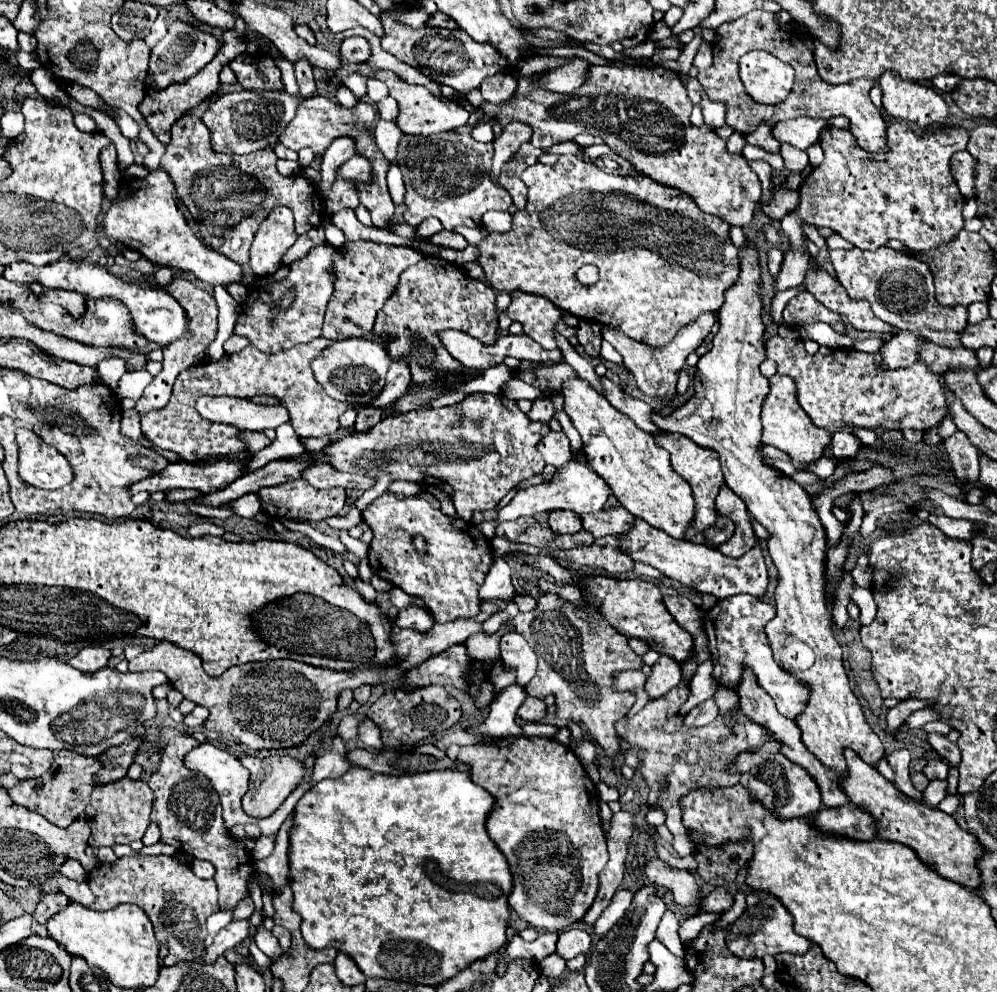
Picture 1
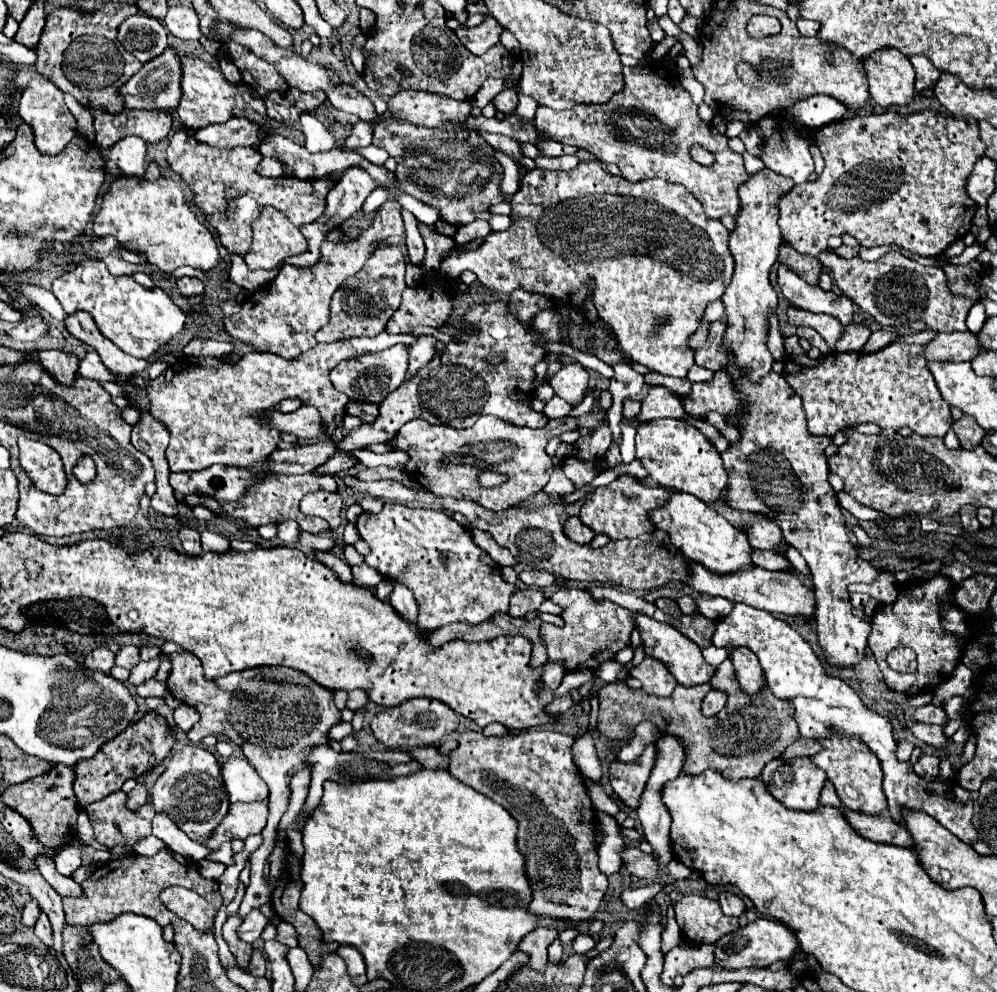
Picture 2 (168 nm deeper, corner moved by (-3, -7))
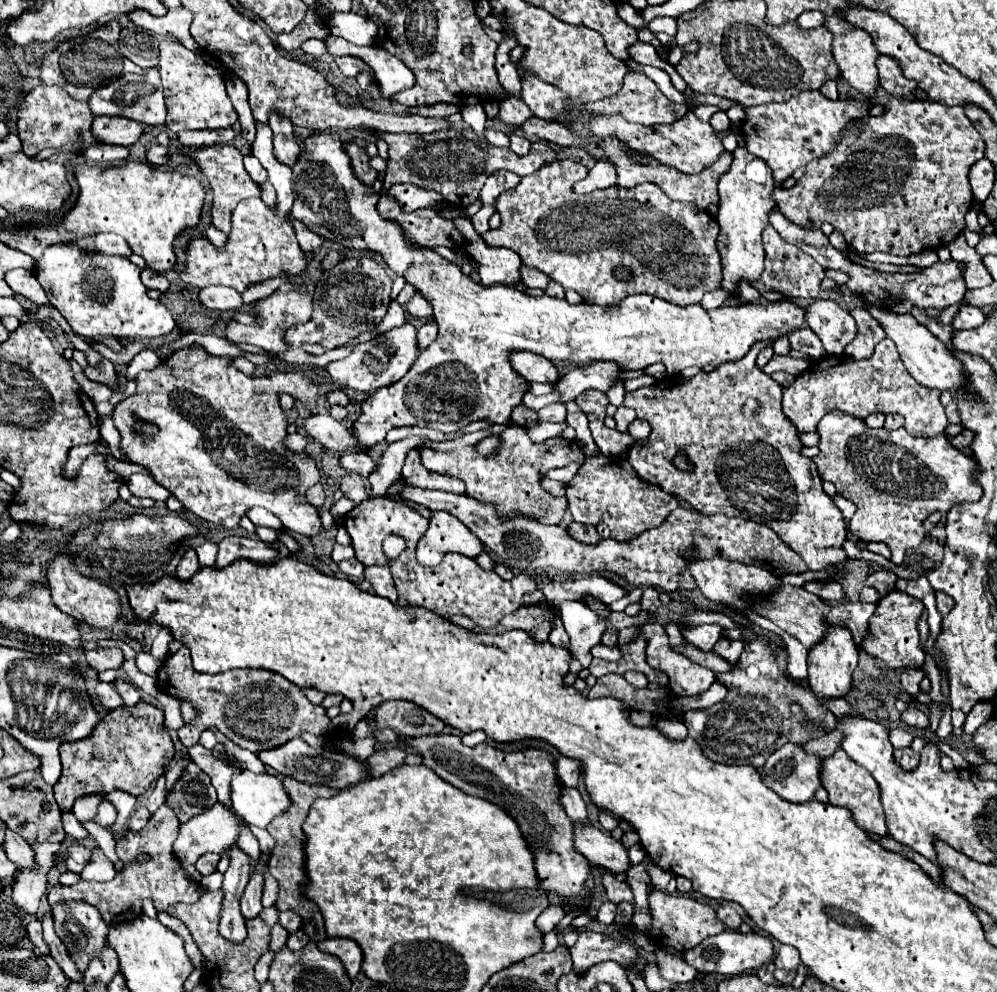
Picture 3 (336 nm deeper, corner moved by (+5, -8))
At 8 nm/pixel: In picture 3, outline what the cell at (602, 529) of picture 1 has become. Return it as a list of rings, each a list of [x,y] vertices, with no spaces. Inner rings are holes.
[[[620,456],[586,458],[578,474],[568,482],[566,498],[574,522],[592,526],[604,522],[610,528],[610,536],[618,542],[632,540],[644,530],[660,526],[662,520],[678,508],[676,496],[664,492],[660,486],[652,486],[650,482],[638,478],[628,460]]]

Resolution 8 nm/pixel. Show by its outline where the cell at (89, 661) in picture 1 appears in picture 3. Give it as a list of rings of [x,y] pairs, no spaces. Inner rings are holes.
[[[94,648],[90,652],[86,652],[86,660],[90,664],[90,668],[94,668],[96,672],[102,672],[102,670],[108,670],[108,668],[114,668],[118,670],[124,662],[124,654],[120,648]]]

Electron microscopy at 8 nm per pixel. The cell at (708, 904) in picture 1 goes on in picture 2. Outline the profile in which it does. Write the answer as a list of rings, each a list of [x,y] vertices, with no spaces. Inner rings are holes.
[[[684,895],[678,903],[674,903],[674,913],[682,935],[694,943],[716,943],[722,935],[740,927],[736,917],[720,911],[718,901],[698,895]]]

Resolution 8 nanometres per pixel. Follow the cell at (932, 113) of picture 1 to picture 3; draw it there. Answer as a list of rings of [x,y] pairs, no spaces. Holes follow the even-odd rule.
[[[856,28],[846,34],[834,34],[832,56],[840,70],[840,76],[852,88],[864,92],[866,96],[874,94],[878,86],[876,64],[874,64],[878,52],[872,44],[872,38],[868,38],[868,32]]]

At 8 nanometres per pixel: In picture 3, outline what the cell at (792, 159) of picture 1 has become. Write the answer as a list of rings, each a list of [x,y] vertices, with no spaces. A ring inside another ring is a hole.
[[[820,90],[802,92],[780,104],[760,104],[746,108],[746,120],[742,124],[742,134],[748,152],[762,158],[770,168],[778,184],[792,176],[800,166],[806,166],[814,158],[826,156],[840,140],[842,132],[854,120],[864,122],[870,118],[870,108],[874,98],[838,98],[830,100]]]

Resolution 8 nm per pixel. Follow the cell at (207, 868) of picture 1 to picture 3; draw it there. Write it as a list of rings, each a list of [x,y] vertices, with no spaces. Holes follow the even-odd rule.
[[[204,854],[204,856],[200,856],[198,862],[196,862],[196,870],[198,870],[202,876],[212,874],[212,872],[216,872],[218,862],[220,862],[220,854]]]

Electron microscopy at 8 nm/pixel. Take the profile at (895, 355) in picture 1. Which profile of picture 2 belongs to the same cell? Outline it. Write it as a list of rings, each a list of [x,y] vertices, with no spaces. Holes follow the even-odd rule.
[[[940,333],[924,345],[926,361],[970,361],[980,345],[974,333]]]

